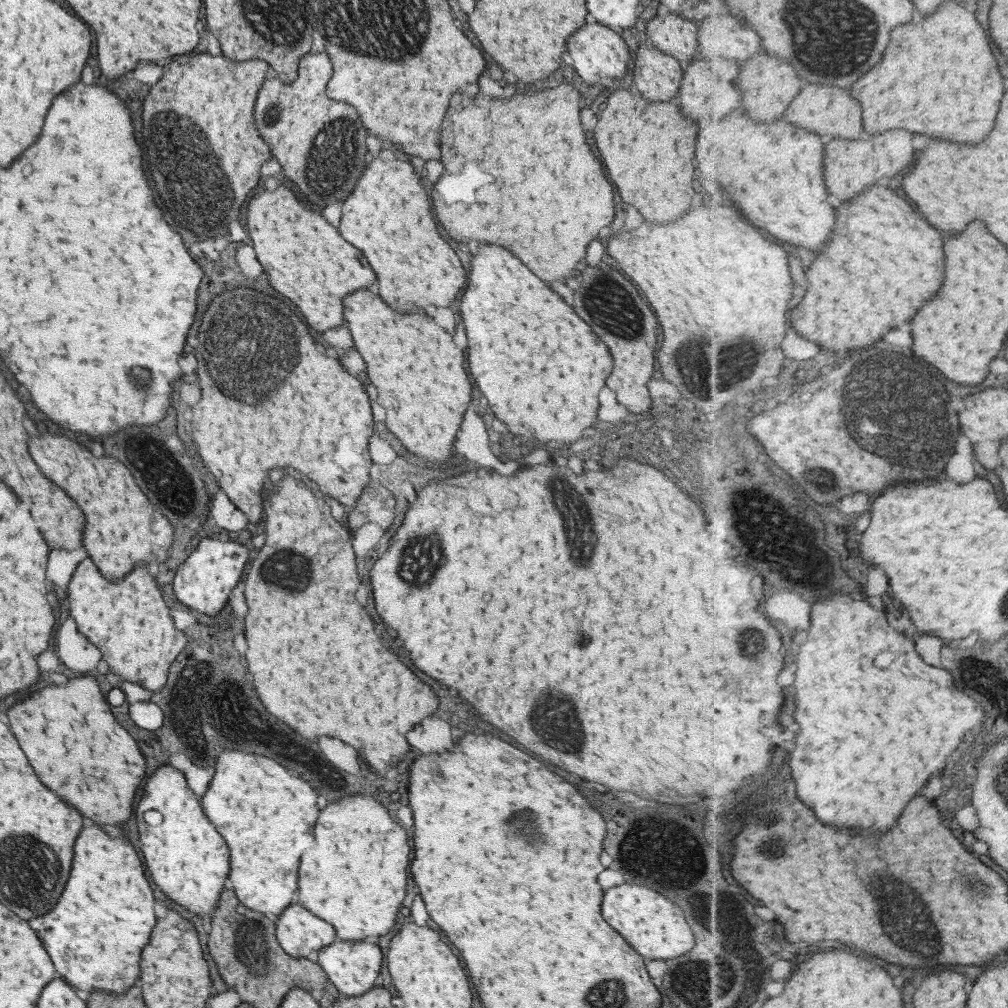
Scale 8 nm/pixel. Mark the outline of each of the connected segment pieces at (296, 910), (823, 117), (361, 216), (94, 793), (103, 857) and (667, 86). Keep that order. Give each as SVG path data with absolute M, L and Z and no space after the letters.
M297 900L275 920L279 945L294 958L307 957L337 939L330 923L314 916Z
M812 84L808 86L798 100L792 102L792 106L788 109L788 120L802 128L813 130L822 136L830 134L836 138L847 138L848 140L859 140L865 137L864 120L862 120L862 102L859 102L850 90L846 88L838 88L838 86L818 86Z
M382 150L374 162L368 164L358 186L354 188L352 196L344 202L342 208L342 224L340 234L346 242L354 244L366 260L370 262L372 270L378 278L378 296L386 300L396 312L408 312L412 308L426 310L426 306L450 306L452 300L460 294L466 284L466 270L460 258L454 254L452 246L440 236L434 216L430 218L430 202L426 190L420 186L420 178L408 162L398 162L394 152Z
M74 678L66 688L48 686L24 702L8 710L8 722L16 740L28 756L36 776L46 784L54 794L62 796L72 808L82 816L94 820L96 824L120 826L132 814L132 800L136 796L138 784L146 776L146 760L138 750L136 740L116 722L106 698L102 696L98 682L94 678Z
M92 826L84 828L74 844L74 862L70 880L66 890L62 892L54 910L46 916L30 920L30 926L38 932L42 946L52 958L56 975L62 978L80 994L90 996L92 991L104 993L126 992L140 974L140 952L150 940L150 932L156 926L154 916L154 894L144 876L144 868L136 850L130 846L126 838L114 840L104 830L92 830Z
M642 42L636 49L633 82L646 100L670 100L676 96L682 80L682 70L678 60L658 50L650 42Z

